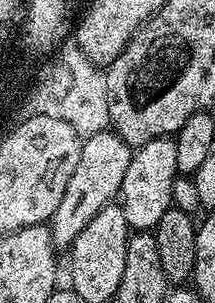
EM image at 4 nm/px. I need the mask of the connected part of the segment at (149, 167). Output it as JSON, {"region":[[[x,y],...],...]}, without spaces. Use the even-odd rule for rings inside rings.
{"region":[[[173,136],[152,139],[137,146],[130,154],[128,172],[124,174],[124,183],[120,194],[120,204],[124,219],[134,231],[152,231],[160,223],[164,211],[174,204],[172,183],[179,176],[176,167],[176,143]]]}

